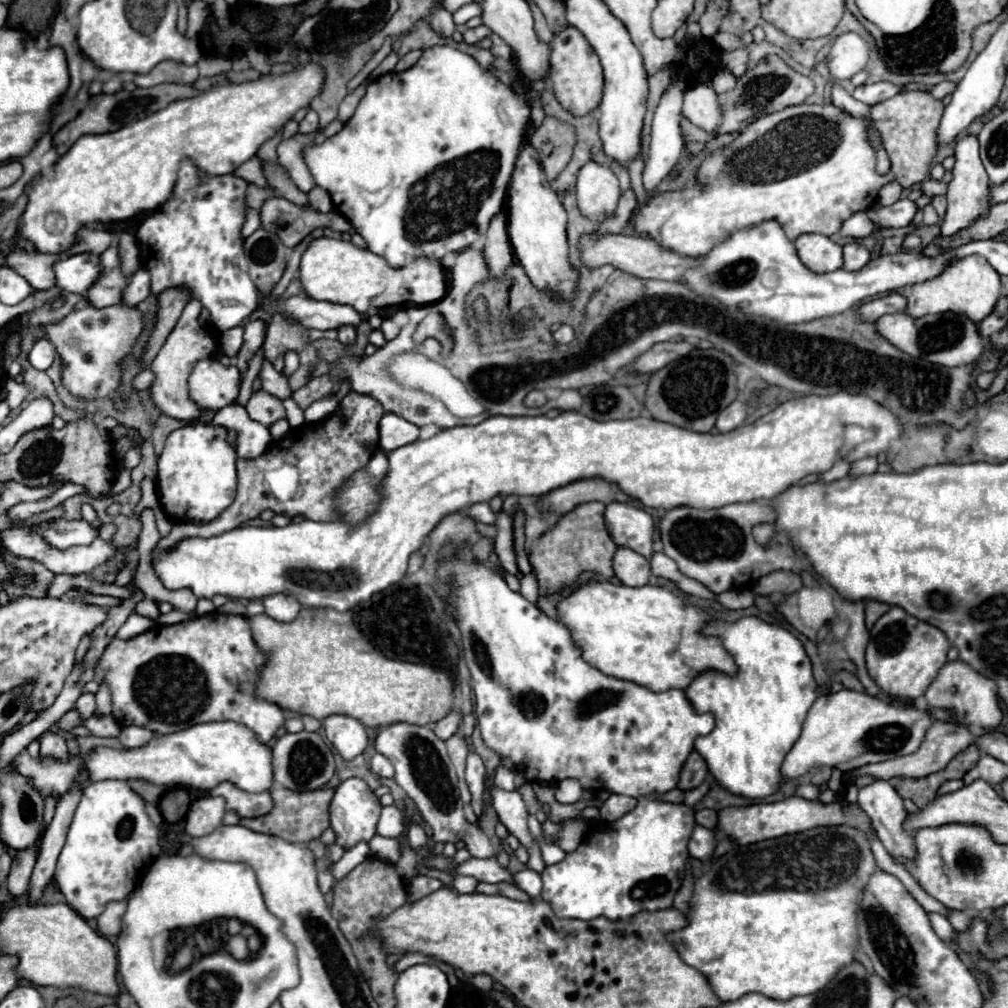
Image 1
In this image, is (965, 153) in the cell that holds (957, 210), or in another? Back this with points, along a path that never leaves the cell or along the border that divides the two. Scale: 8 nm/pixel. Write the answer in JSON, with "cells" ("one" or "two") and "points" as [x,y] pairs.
{"cells":"one","points":[[975,165]]}

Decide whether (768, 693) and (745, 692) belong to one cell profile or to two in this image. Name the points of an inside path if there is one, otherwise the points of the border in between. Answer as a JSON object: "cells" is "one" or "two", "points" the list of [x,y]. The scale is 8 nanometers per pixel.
{"cells":"one","points":[[757,696]]}

